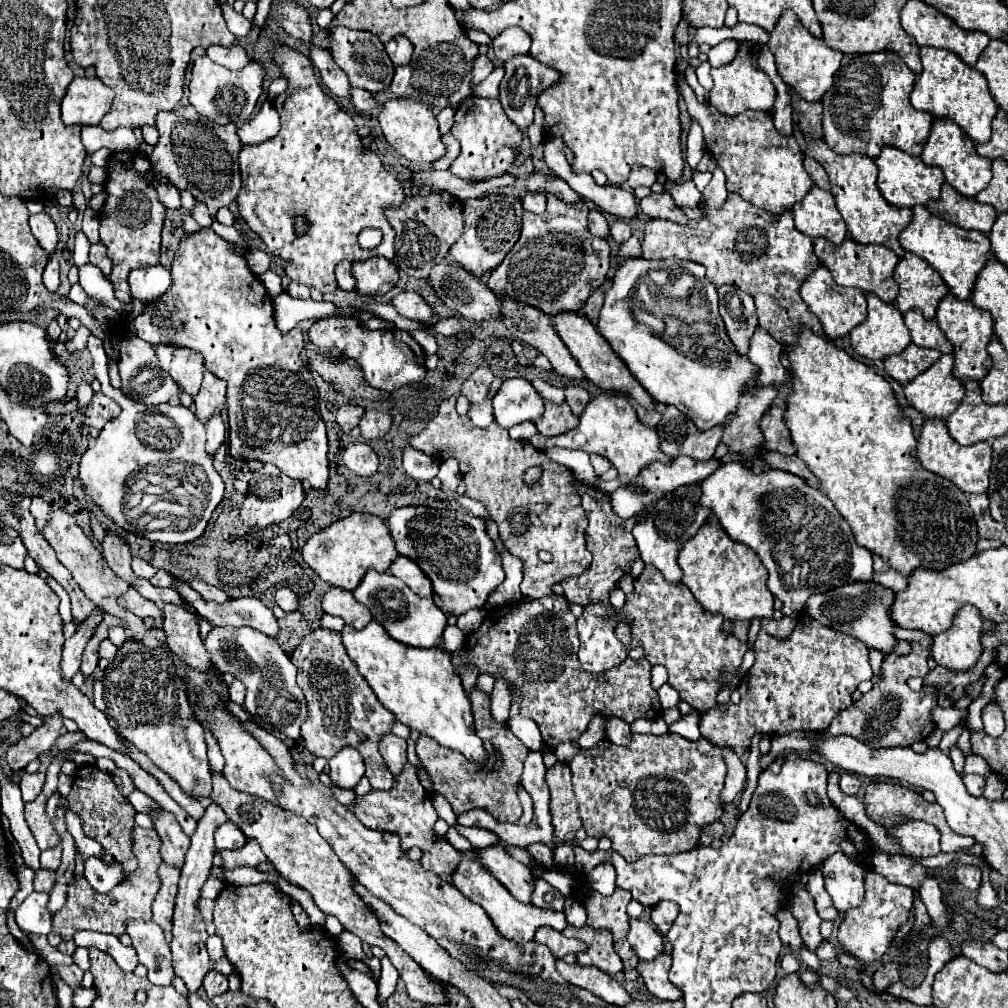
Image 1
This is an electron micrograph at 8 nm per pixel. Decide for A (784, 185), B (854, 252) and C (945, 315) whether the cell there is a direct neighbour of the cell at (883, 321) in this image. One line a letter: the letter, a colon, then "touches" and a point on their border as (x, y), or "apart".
A: apart
B: touches (879, 298)
C: apart

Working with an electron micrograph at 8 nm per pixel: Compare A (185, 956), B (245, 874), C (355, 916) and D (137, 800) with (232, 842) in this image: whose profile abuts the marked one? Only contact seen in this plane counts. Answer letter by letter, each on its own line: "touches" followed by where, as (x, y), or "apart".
A: touches (214, 833)
B: apart
C: touches (238, 828)
D: apart

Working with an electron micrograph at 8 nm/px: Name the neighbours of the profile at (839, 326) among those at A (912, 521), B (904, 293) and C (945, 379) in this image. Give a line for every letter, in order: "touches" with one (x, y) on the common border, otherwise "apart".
A: touches (830, 339)
B: apart
C: apart

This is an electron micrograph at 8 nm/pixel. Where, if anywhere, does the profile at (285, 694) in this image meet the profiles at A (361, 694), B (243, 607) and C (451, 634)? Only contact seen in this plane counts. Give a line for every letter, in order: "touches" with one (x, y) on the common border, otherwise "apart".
A: touches (302, 694)
B: touches (248, 626)
C: apart

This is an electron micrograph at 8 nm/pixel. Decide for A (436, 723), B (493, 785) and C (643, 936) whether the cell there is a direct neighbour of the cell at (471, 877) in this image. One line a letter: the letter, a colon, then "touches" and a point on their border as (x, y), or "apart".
A: apart
B: apart
C: apart

